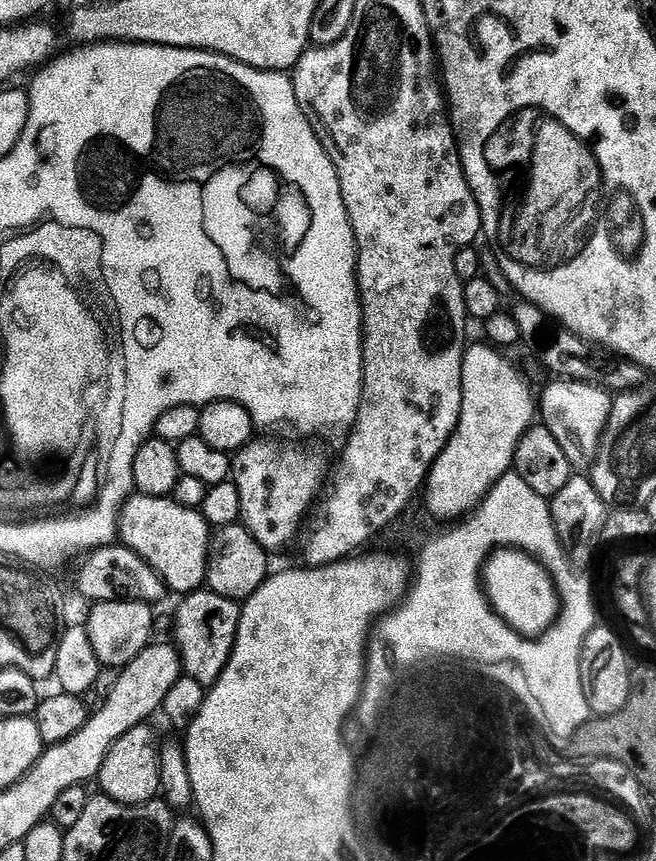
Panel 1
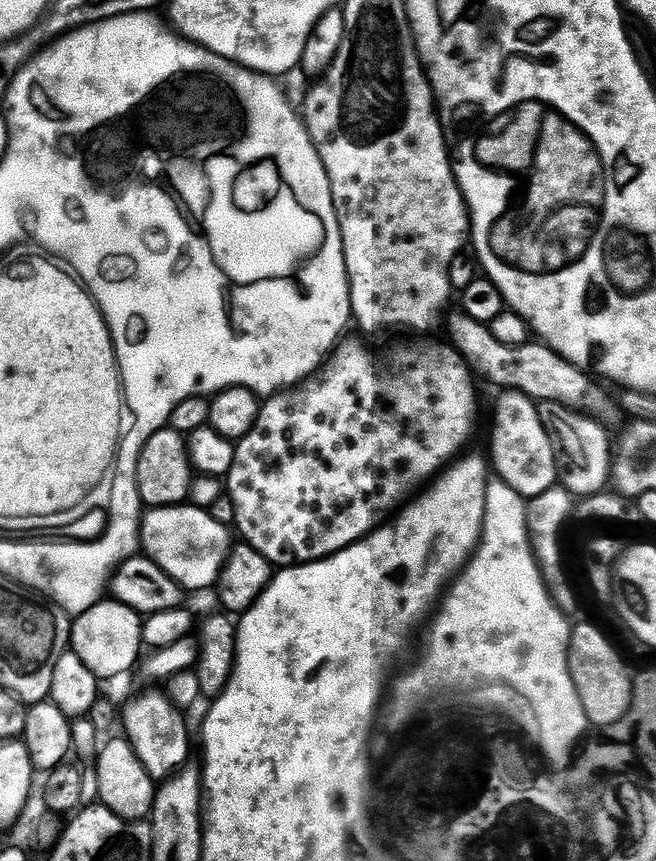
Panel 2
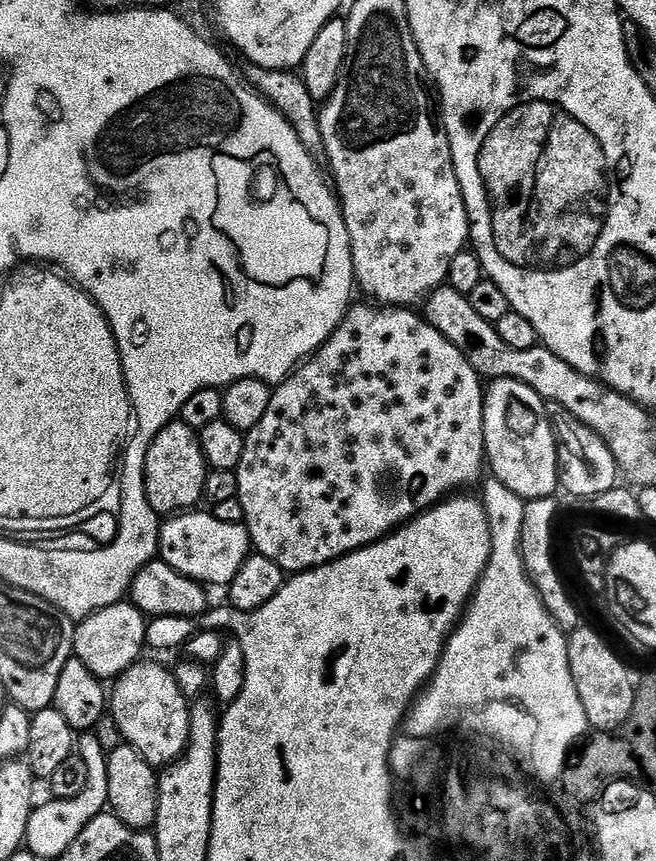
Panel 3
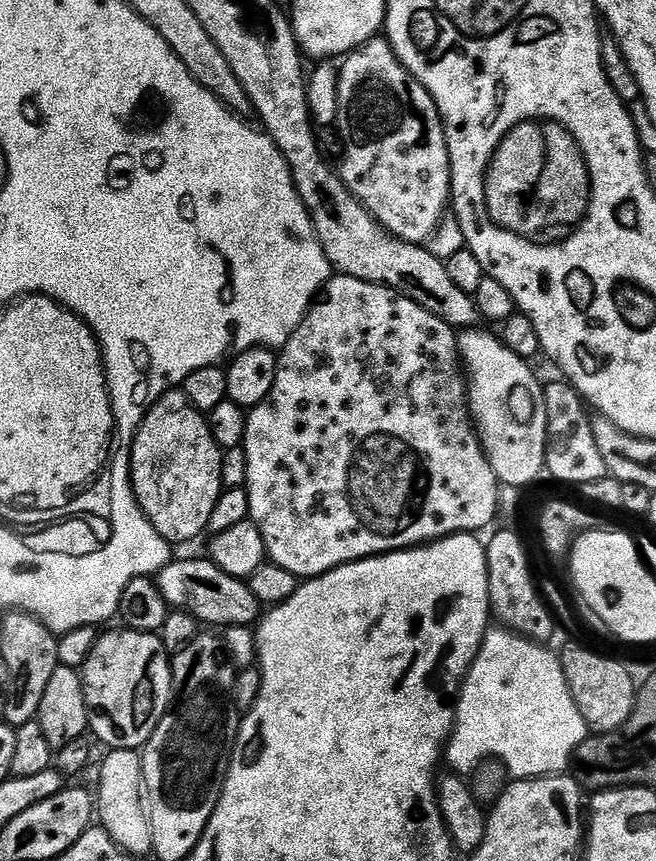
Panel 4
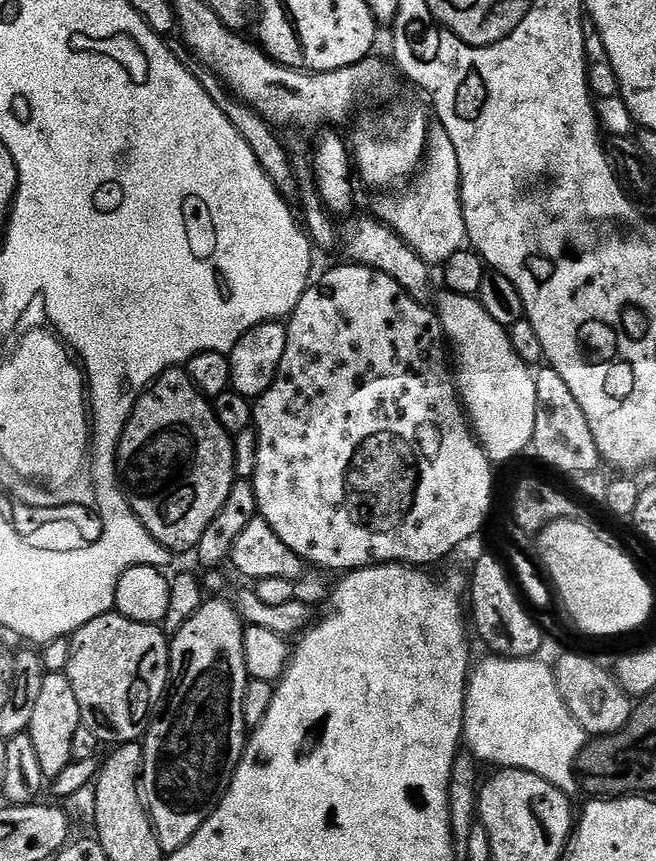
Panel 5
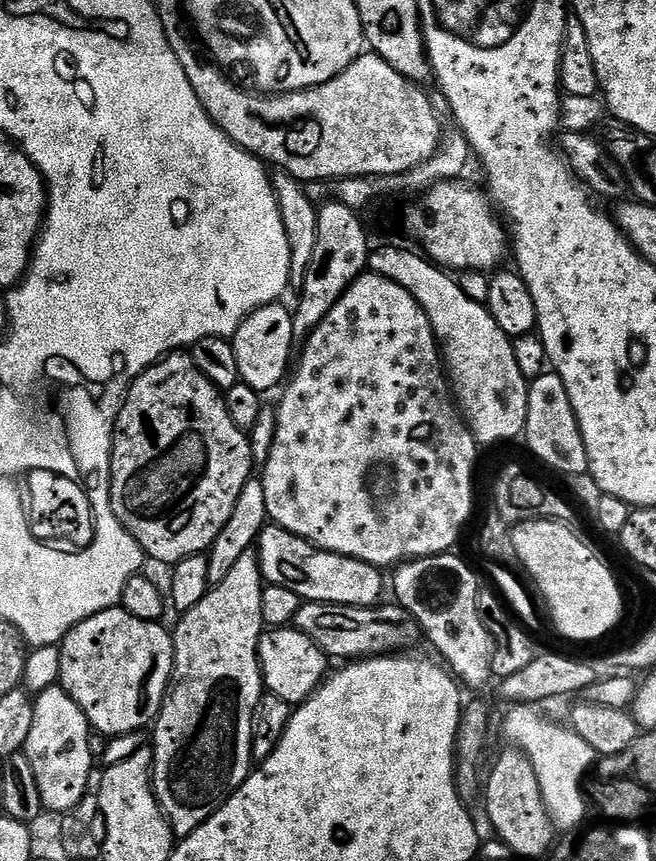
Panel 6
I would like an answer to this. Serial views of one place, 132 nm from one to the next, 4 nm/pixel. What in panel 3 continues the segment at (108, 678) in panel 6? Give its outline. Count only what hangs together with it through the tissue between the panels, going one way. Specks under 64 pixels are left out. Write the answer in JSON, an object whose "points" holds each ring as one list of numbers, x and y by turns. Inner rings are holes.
{"points":[[144,663,132,664,115,677,110,688,110,720,112,716,124,739,121,741,142,754,147,764,167,766,184,752,188,744,190,700,169,669,167,672,160,664]]}

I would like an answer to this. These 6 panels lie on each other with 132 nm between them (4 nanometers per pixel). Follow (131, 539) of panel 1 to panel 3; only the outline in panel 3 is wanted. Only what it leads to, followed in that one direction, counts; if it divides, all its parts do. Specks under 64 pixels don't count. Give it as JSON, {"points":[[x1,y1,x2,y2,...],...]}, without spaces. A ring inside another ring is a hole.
{"points":[[189,510,173,515,161,523,159,559,178,570,178,574,188,576,205,586,227,586,232,583,234,574,242,570,250,554,252,540,243,524,218,522,218,518,211,511,200,511]]}

